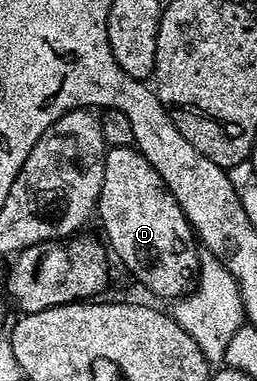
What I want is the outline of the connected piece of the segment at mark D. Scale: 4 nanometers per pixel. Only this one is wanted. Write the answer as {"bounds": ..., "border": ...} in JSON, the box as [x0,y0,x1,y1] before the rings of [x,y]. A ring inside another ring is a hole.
{"bounds":[98,145,201,300],"border":[[[135,145],[113,146],[104,151],[104,175],[98,207],[98,219],[109,251],[149,290],[160,298],[175,300],[193,289],[200,269],[201,251],[192,226],[186,220],[178,200],[164,187],[162,176],[142,156]]]}

